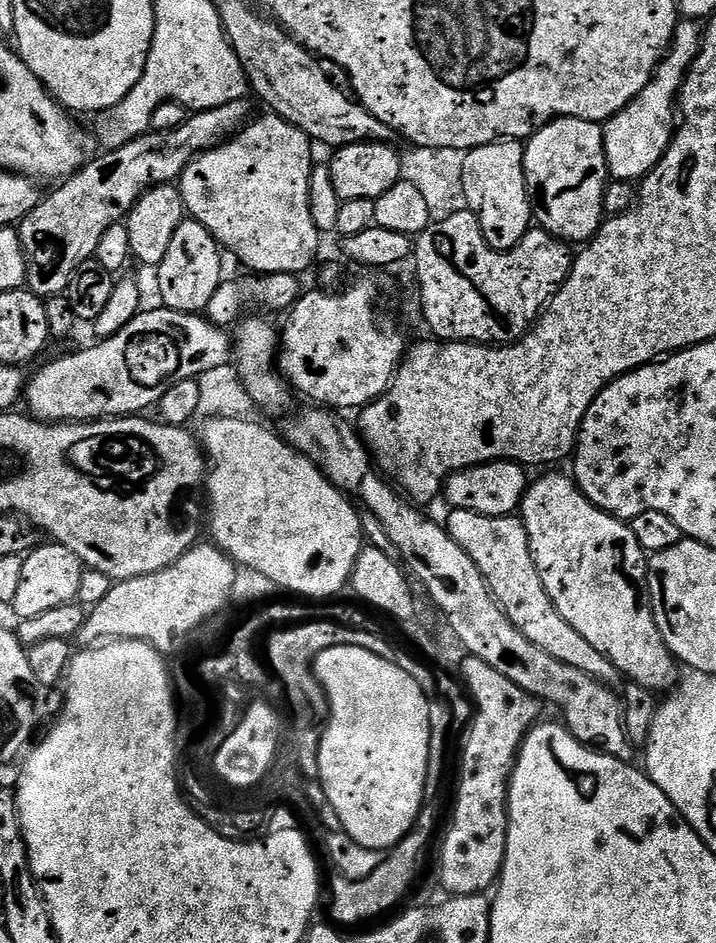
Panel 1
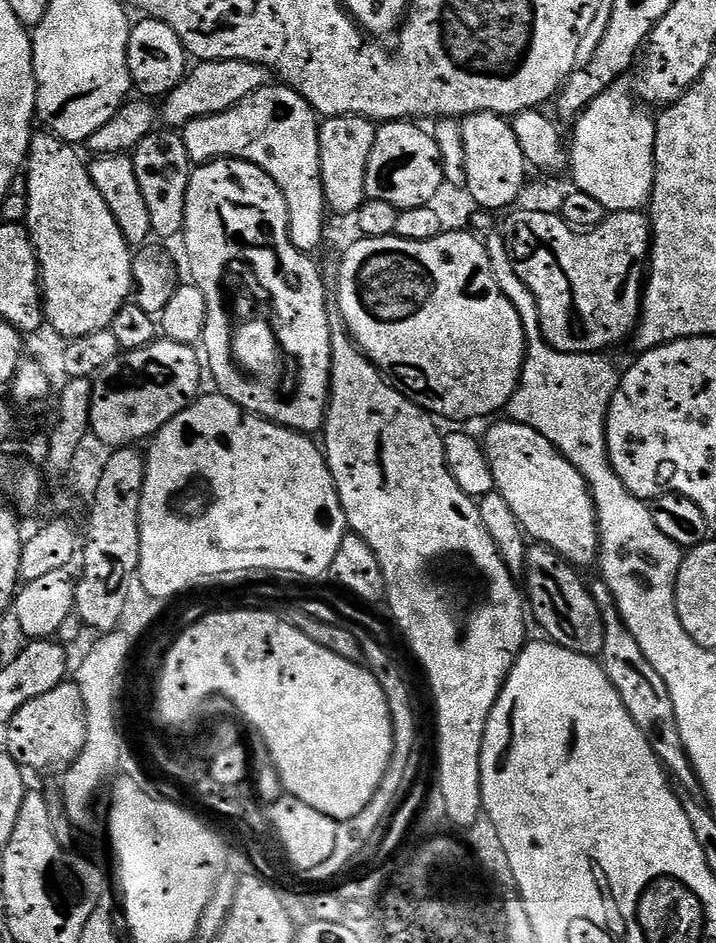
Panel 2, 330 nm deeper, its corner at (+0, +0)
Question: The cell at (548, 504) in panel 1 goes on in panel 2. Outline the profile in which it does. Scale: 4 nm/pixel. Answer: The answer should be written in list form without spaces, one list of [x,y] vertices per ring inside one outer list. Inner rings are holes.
[[[507,418],[501,420],[501,424],[482,436],[484,453],[494,474],[495,491],[510,502],[510,510],[514,510],[514,518],[518,518],[529,541],[544,544],[573,566],[595,565],[600,555],[600,533],[596,530],[596,504],[588,492],[586,478],[538,430]]]

